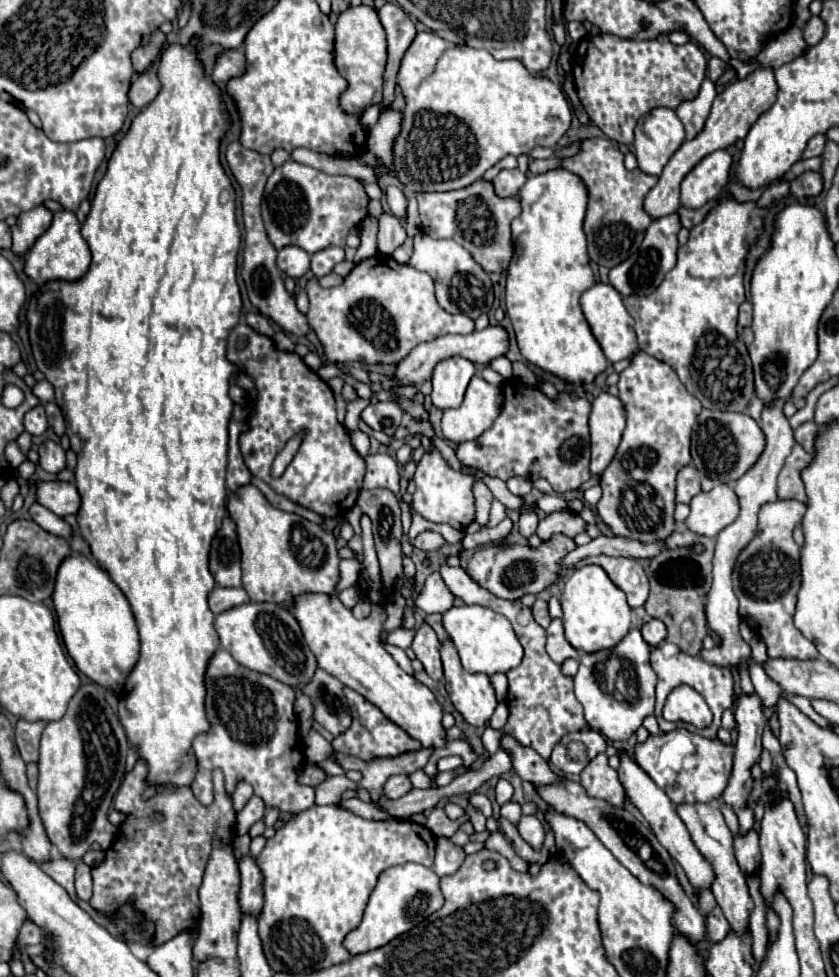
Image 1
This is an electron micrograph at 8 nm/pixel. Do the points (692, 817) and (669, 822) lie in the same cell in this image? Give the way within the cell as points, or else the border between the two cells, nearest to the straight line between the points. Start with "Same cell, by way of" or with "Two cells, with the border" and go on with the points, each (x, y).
Two cells, with the border (676, 805), (677, 814), (687, 827), (691, 840), (695, 843), (697, 850), (701, 852), (703, 858), (706, 858), (707, 862), (711, 863), (712, 868)

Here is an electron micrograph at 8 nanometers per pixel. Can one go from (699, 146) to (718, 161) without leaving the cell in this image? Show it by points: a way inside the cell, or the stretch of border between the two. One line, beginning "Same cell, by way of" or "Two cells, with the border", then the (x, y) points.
Two cells, with the border (680, 205), (680, 187), (683, 178), (705, 156), (717, 150), (726, 149)

